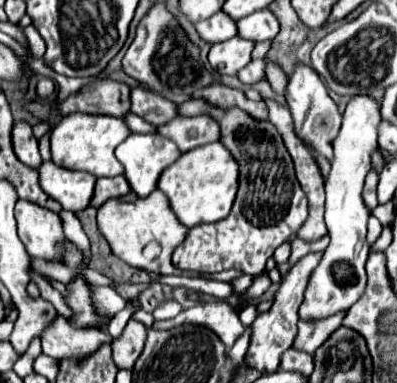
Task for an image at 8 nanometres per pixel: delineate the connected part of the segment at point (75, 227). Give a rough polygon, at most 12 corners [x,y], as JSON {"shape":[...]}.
{"shape":[[61,210],[65,236],[89,254],[89,240],[73,212]]}

